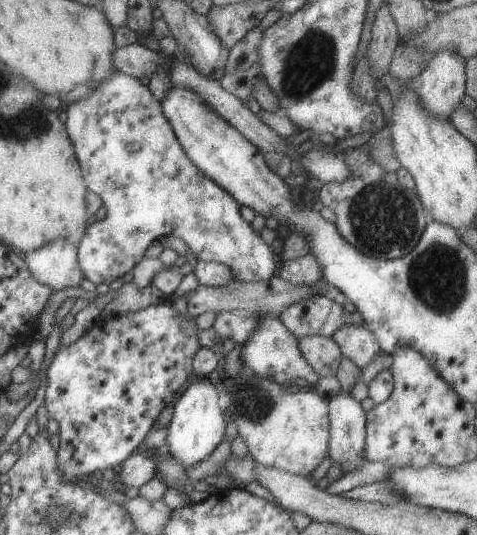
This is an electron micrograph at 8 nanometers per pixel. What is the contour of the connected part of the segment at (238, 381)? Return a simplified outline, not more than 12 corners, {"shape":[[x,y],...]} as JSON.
{"shape":[[246,365],[228,389],[262,467],[310,477],[328,457],[328,399]]}

